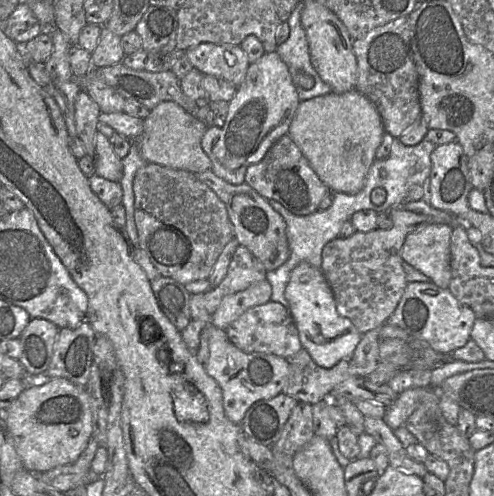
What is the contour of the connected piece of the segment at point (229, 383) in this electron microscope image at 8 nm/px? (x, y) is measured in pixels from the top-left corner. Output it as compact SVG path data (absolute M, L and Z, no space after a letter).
M191 295L190 313L191 320L208 324L209 358L205 369L222 389L224 411L231 422L240 424L254 403L273 398L284 391L290 371L288 359L269 353L246 353L237 348L230 341L226 330L212 324L212 315L207 312L199 295Z

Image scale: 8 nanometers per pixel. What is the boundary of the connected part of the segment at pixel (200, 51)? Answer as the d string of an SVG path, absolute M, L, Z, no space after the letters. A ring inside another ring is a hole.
M200 43L185 50L192 64L203 75L225 79L238 87L245 79L250 62L240 45Z

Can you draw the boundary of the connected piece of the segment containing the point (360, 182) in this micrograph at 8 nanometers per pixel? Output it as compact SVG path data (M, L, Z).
M356 89L300 101L288 129L288 135L319 179L332 192L346 194L356 194L363 188L384 134L376 107Z

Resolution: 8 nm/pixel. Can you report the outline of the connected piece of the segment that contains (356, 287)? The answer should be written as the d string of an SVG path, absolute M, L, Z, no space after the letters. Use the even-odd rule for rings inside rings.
M392 207L393 226L358 232L347 238L335 238L322 250L321 271L329 283L339 315L348 318L363 335L382 327L395 311L408 284L403 269L401 249L405 238L418 227L434 223L432 217L403 207Z

